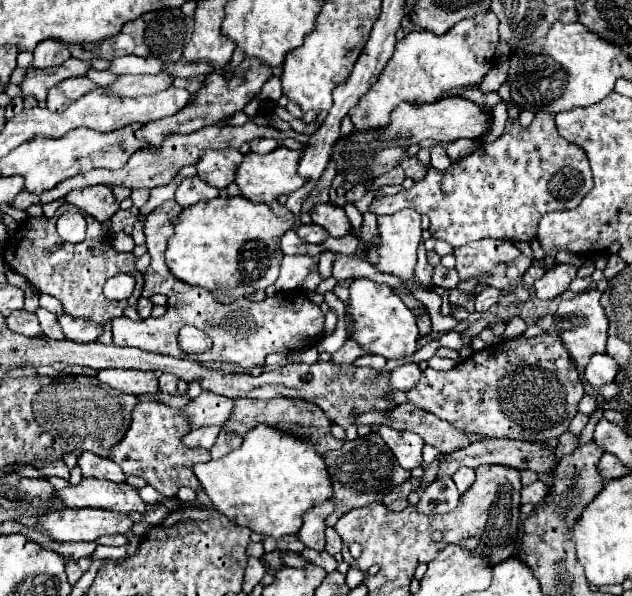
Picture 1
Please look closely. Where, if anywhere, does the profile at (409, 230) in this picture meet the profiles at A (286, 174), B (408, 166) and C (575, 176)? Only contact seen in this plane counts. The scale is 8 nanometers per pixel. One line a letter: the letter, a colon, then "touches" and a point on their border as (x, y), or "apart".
A: apart
B: apart
C: touches (400, 210)

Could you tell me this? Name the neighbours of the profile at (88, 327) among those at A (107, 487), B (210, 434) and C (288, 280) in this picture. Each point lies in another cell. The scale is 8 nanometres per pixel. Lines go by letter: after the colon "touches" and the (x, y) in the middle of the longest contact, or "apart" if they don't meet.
A: apart
B: apart
C: apart

